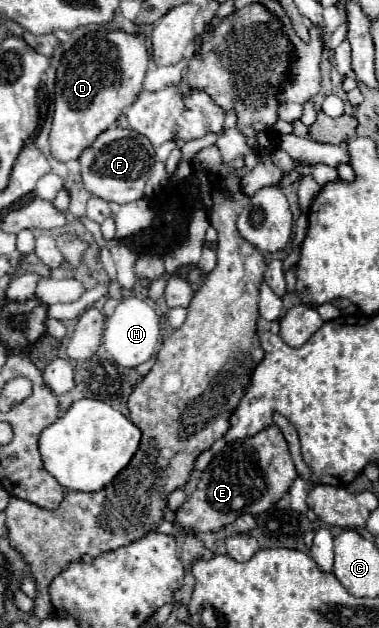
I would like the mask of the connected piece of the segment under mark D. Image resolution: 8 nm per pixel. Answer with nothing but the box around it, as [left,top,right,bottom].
[51,31,149,161]

